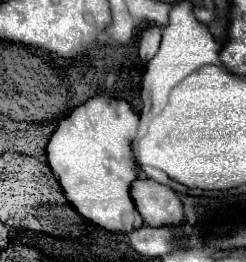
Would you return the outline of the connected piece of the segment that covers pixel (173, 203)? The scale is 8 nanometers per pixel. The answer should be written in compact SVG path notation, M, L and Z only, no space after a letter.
M138 178L132 182L132 200L136 204L136 210L144 218L144 224L150 226L164 226L168 224L173 228L178 228L184 232L191 225L184 224L184 210L180 196L164 184L158 184L150 178Z

